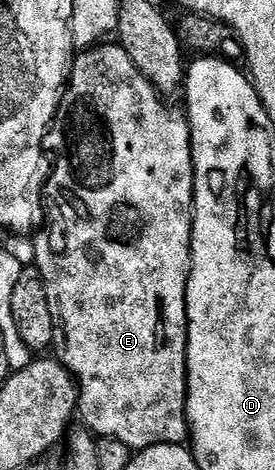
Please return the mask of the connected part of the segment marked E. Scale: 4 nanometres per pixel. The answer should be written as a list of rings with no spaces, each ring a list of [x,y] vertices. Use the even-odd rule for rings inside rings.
[[[101,43],[96,47],[86,48],[76,54],[71,65],[71,76],[67,82],[68,88],[64,90],[61,98],[61,107],[57,110],[55,129],[61,132],[61,138],[57,141],[57,162],[53,165],[53,174],[49,177],[49,186],[46,184],[43,189],[43,204],[47,210],[47,224],[36,234],[33,246],[37,260],[36,267],[41,270],[43,280],[48,285],[48,293],[55,306],[56,320],[59,322],[60,332],[65,332],[65,342],[58,344],[55,349],[56,356],[61,364],[72,373],[74,380],[80,386],[80,408],[79,417],[83,419],[84,428],[90,429],[98,438],[110,437],[119,439],[130,451],[150,449],[153,445],[185,445],[190,440],[189,421],[185,418],[185,400],[189,398],[189,372],[187,371],[187,343],[189,342],[189,320],[187,319],[187,283],[189,282],[189,264],[193,254],[193,144],[191,143],[191,131],[189,130],[189,118],[184,112],[172,113],[168,109],[157,88],[147,80],[145,76],[131,63],[131,55],[121,48],[120,44]]]

